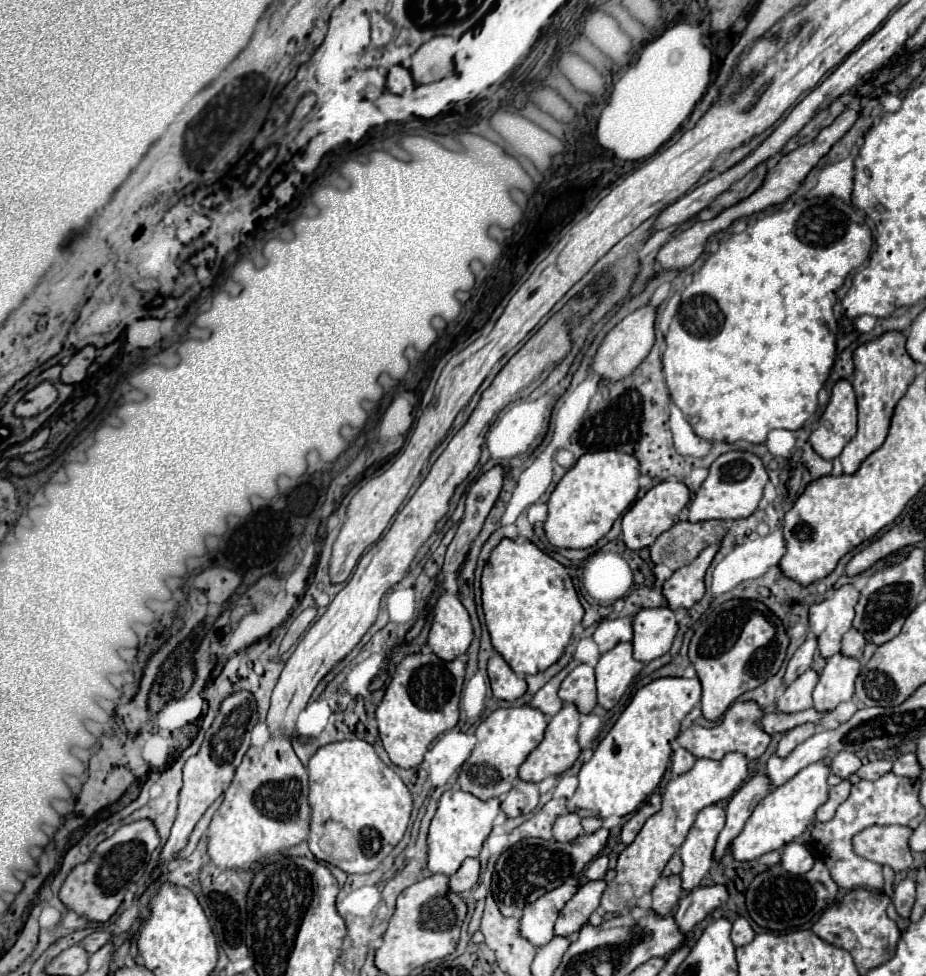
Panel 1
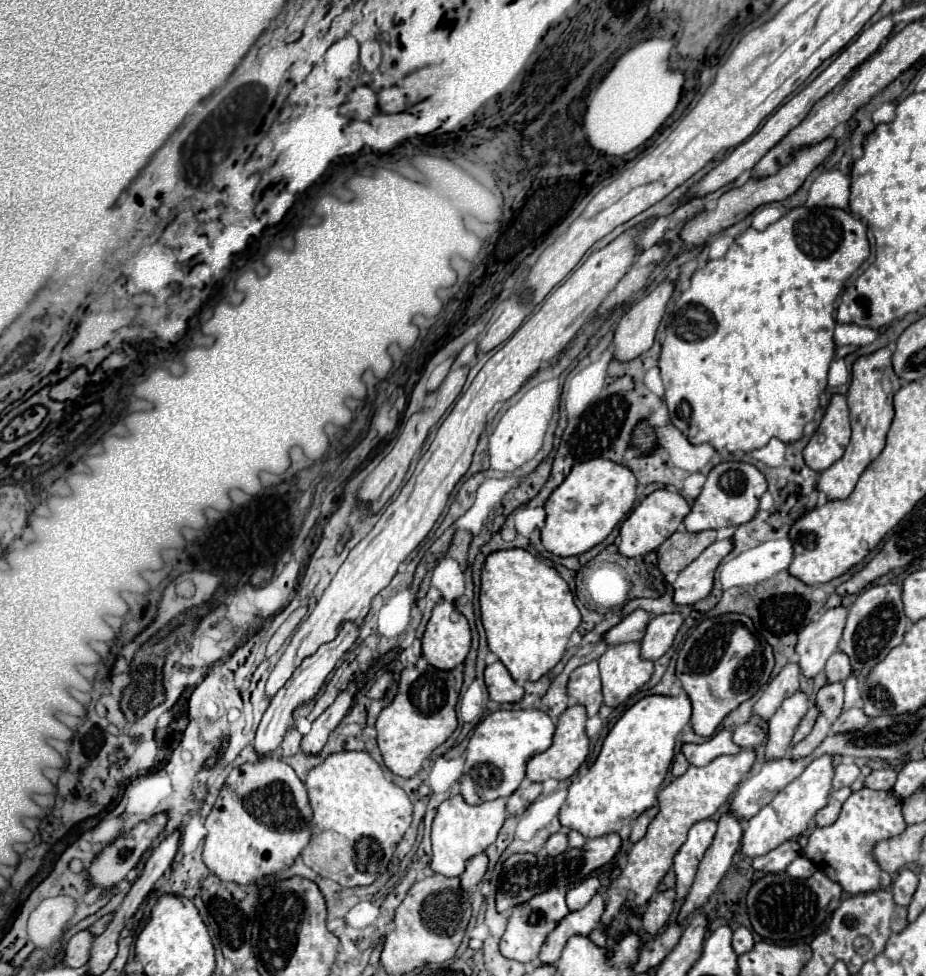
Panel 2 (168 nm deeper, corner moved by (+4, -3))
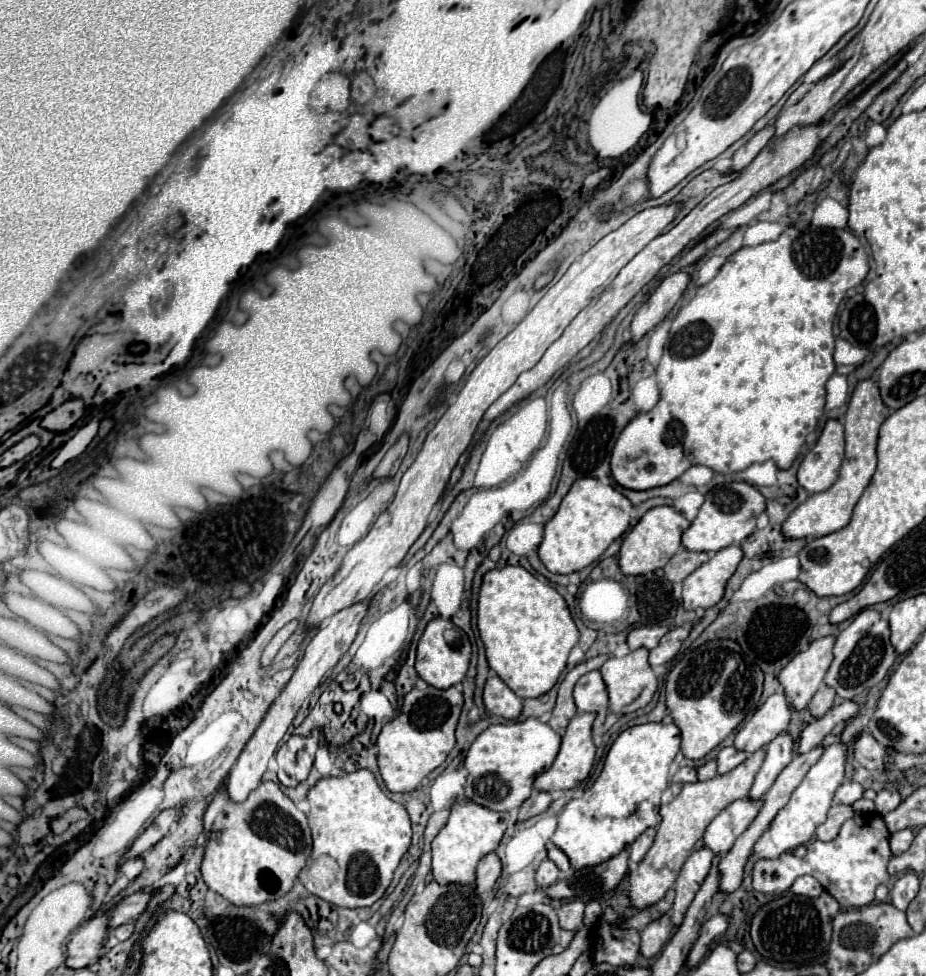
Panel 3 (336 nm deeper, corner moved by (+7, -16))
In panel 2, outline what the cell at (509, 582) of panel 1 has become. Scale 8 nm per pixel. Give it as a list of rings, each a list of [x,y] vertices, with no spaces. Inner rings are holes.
[[[500,549],[486,557],[481,574],[480,615],[490,651],[506,665],[514,681],[538,681],[564,655],[570,635],[578,629],[581,614],[568,583],[554,567],[548,567],[526,549]]]

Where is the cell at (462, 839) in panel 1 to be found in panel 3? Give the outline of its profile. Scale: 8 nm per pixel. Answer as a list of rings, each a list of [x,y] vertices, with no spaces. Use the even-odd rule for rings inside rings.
[[[467,798],[457,800],[451,806],[451,814],[449,814],[445,828],[431,842],[435,880],[439,884],[451,884],[451,882],[471,884],[471,882],[475,882],[477,862],[485,854],[497,850],[497,846],[505,834],[507,822],[509,822],[509,812],[493,812]]]

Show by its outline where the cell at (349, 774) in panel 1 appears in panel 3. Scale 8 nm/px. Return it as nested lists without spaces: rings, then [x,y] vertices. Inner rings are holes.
[[[357,770],[337,778],[319,780],[307,794],[311,804],[309,828],[313,834],[313,852],[307,866],[301,870],[299,880],[309,894],[327,900],[339,908],[365,908],[373,906],[387,890],[393,880],[393,872],[399,866],[403,854],[411,844],[411,822],[407,810],[385,796],[375,776],[369,770]]]

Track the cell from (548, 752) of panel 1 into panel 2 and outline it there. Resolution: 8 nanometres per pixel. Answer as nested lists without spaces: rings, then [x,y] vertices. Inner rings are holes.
[[[582,705],[568,707],[558,719],[552,745],[528,761],[526,779],[534,781],[534,783],[542,783],[546,779],[568,779],[568,777],[572,777],[588,755],[588,737],[584,733],[584,723],[586,723],[586,709]]]

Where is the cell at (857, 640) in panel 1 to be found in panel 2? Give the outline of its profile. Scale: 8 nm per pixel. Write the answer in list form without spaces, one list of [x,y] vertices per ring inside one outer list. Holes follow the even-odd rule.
[[[836,651],[828,663],[826,663],[826,675],[828,681],[844,681],[848,675],[852,673],[852,665],[850,665],[850,657],[842,651]]]

